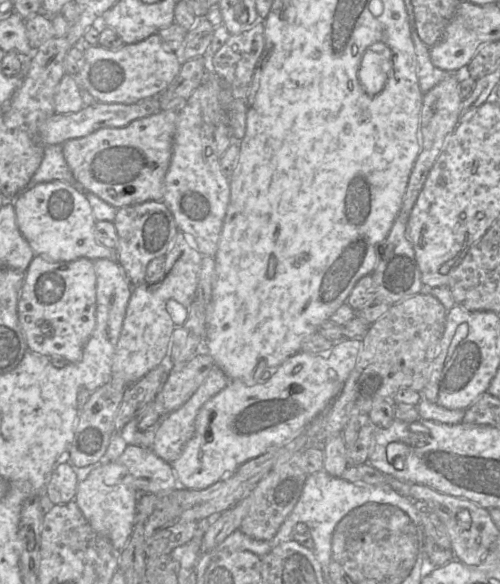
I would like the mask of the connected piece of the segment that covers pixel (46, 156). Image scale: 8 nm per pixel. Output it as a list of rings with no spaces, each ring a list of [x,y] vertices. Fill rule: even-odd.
[[[48,145],[45,147],[42,162],[29,182],[29,186],[51,181],[63,181],[77,185],[65,161],[62,145]]]

